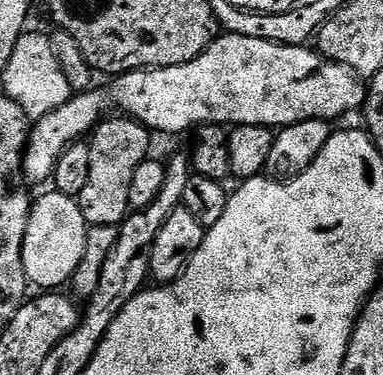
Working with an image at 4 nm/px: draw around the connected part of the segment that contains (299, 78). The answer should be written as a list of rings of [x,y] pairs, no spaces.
[[[229,31],[215,37],[213,43],[203,53],[196,55],[196,59],[188,63],[163,69],[133,69],[131,73],[115,76],[111,81],[114,82],[107,89],[94,89],[91,93],[75,92],[70,101],[64,103],[64,107],[56,107],[56,111],[33,122],[30,137],[26,141],[26,154],[22,156],[23,178],[49,182],[54,176],[56,163],[60,155],[64,155],[66,148],[73,141],[81,141],[93,133],[94,126],[103,120],[102,109],[114,108],[110,110],[121,111],[155,134],[186,132],[189,134],[195,127],[204,125],[285,127],[304,123],[308,119],[333,122],[334,117],[354,113],[357,109],[359,112],[366,104],[367,91],[367,86],[363,84],[358,74],[351,71],[347,65],[329,61],[313,48],[306,45],[281,45],[268,39],[256,39]]]

